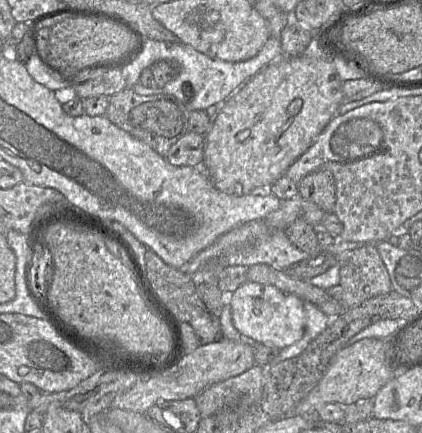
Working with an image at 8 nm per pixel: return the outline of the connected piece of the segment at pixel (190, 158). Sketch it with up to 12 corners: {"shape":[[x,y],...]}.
{"shape":[[188,131],[168,151],[174,166],[201,167],[205,135]]}

